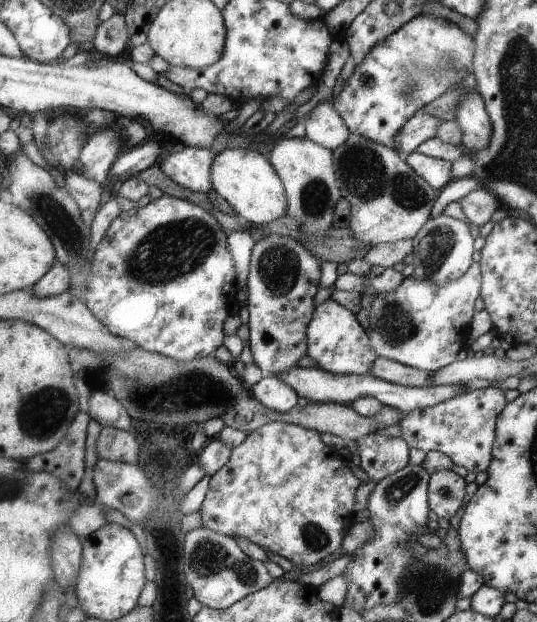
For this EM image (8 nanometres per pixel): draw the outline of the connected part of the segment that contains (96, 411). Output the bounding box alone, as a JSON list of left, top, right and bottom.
[89,391,134,431]

